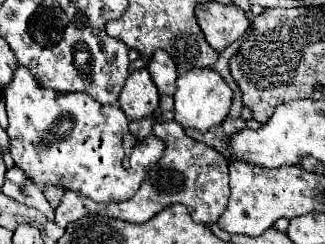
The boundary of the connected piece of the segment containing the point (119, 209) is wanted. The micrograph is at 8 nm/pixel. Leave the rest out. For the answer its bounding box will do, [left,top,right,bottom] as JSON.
[55,121,229,227]

